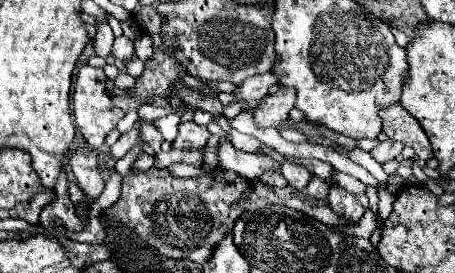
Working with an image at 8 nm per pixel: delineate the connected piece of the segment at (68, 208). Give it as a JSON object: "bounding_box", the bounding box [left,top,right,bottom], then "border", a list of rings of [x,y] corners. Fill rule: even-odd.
{"bounding_box":[39,173,83,231],"border":[[[65,173],[59,175],[59,181],[55,185],[55,199],[53,199],[53,203],[49,203],[41,211],[39,223],[49,223],[51,219],[61,219],[65,223],[65,227],[69,227],[71,231],[83,229],[81,221],[75,215],[75,205],[69,199],[69,187],[67,187],[67,175]]]}

